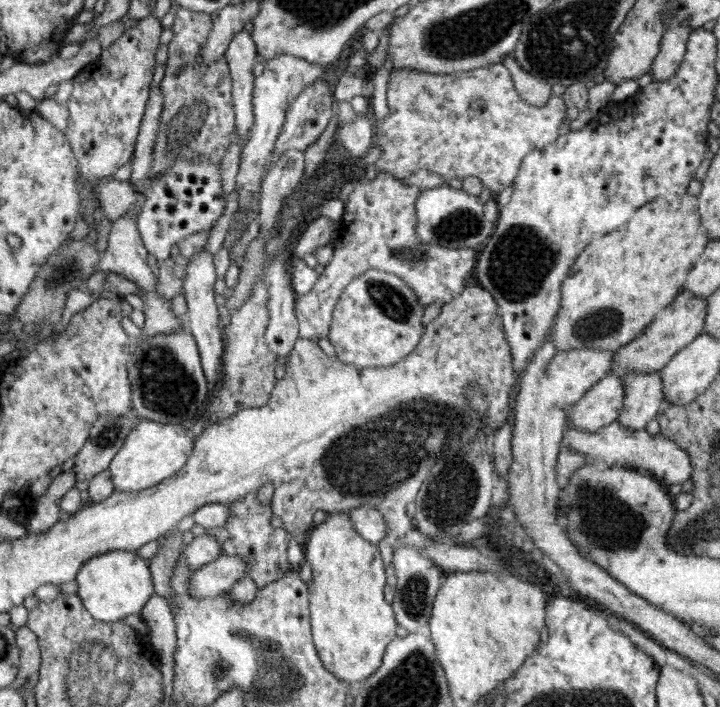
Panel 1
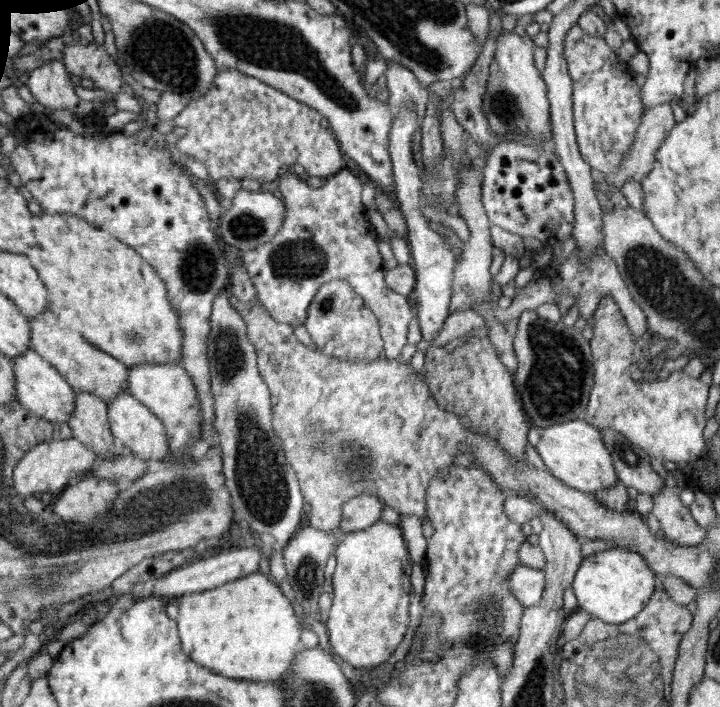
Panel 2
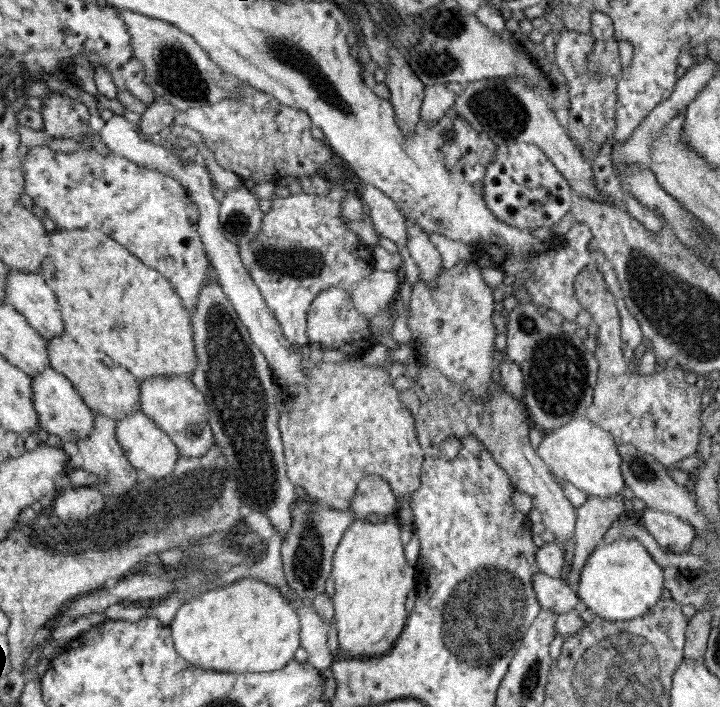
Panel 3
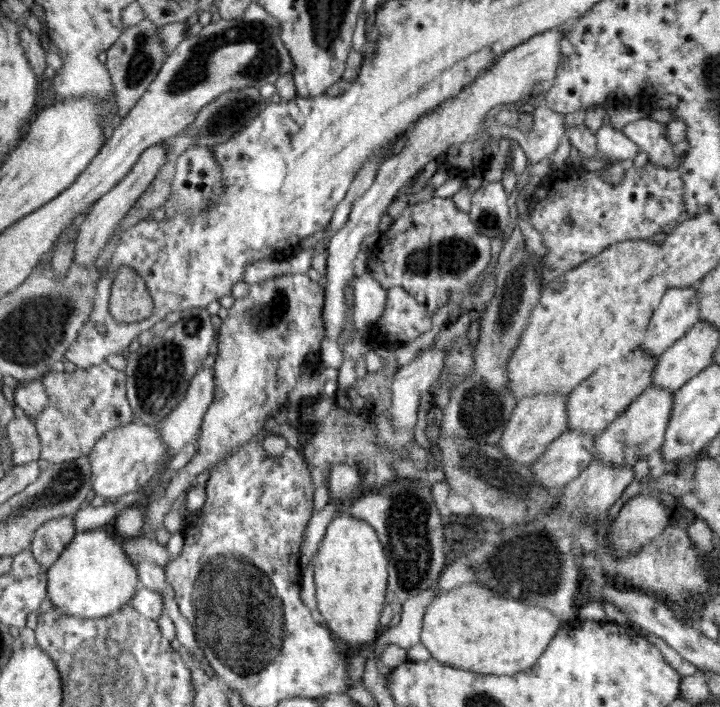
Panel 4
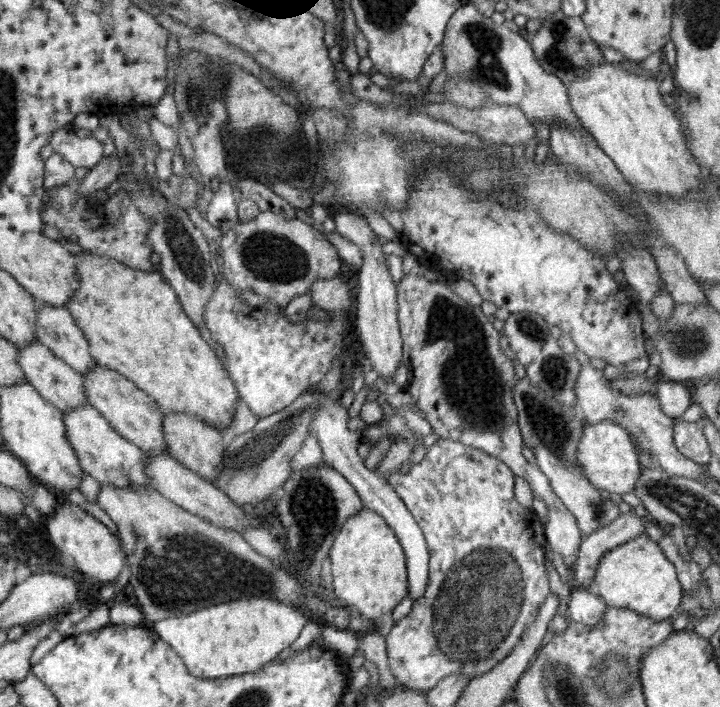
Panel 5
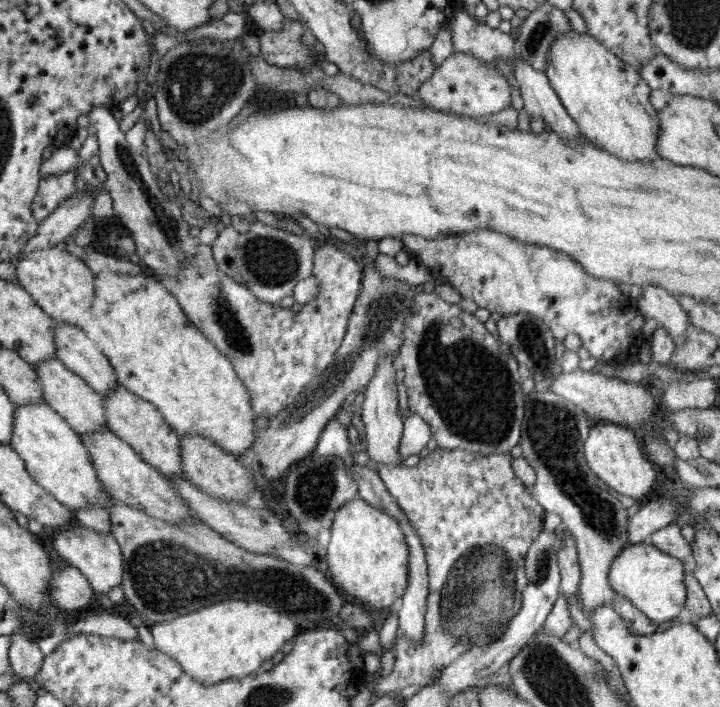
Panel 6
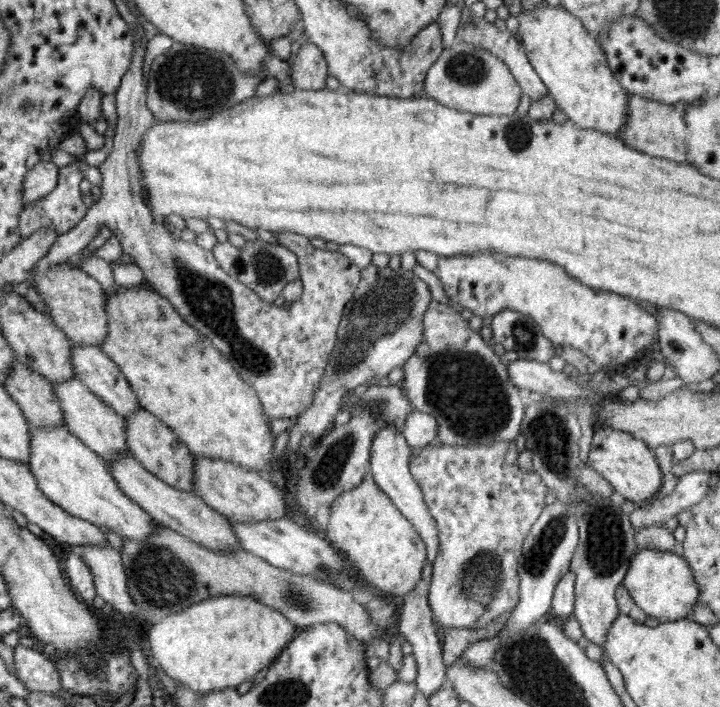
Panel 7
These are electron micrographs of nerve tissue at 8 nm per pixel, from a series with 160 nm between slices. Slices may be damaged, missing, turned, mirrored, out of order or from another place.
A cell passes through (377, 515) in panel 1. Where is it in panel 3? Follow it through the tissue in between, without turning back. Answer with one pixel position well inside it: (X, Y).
(373, 495)

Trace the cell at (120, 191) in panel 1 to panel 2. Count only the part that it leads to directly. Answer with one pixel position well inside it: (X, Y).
(657, 122)

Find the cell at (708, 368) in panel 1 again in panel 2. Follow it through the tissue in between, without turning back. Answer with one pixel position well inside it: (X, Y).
(40, 387)

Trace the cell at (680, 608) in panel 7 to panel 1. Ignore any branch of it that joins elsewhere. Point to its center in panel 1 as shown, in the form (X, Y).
(117, 584)

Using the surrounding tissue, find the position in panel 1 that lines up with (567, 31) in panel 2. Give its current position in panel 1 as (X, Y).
(152, 31)

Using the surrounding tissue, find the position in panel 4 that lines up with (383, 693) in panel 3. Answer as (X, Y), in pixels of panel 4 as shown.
(336, 693)

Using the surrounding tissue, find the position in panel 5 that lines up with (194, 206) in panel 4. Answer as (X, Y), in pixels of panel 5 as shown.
(525, 206)

